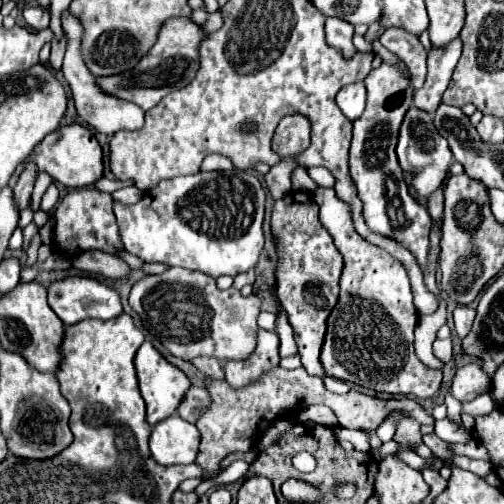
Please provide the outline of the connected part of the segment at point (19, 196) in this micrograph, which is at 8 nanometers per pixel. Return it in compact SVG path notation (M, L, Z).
M31 164L21 172L15 188L13 188L13 194L15 194L15 204L17 204L17 210L21 212L29 200L31 200L31 192L33 192L33 184L35 184L35 174L37 170L31 168Z

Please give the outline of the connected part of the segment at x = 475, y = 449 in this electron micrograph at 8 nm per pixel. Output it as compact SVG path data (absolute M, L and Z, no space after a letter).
M472 439L467 444L452 443L451 451L455 456L468 456L473 459L483 459L490 462L490 456L486 448L477 440Z

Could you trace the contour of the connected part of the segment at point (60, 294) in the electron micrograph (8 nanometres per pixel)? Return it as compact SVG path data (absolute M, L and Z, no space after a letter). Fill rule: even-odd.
M67 276L49 286L49 306L53 312L63 320L65 326L77 324L87 318L101 318L101 320L111 320L123 312L119 294L103 284L101 280L95 280L91 276Z

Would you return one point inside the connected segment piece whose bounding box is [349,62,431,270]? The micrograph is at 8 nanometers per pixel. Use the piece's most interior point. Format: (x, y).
(389, 209)

